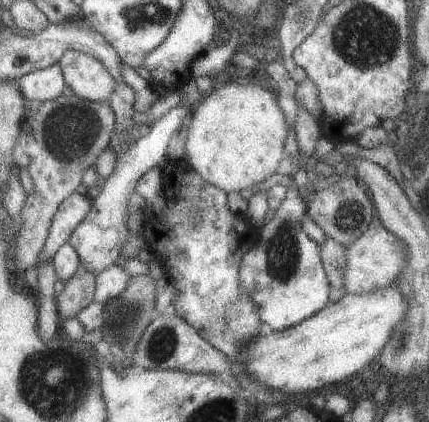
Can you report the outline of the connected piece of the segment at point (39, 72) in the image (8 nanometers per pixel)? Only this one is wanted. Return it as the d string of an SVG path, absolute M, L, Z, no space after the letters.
M58 63L33 70L18 79L25 100L47 101L62 95L65 86Z

